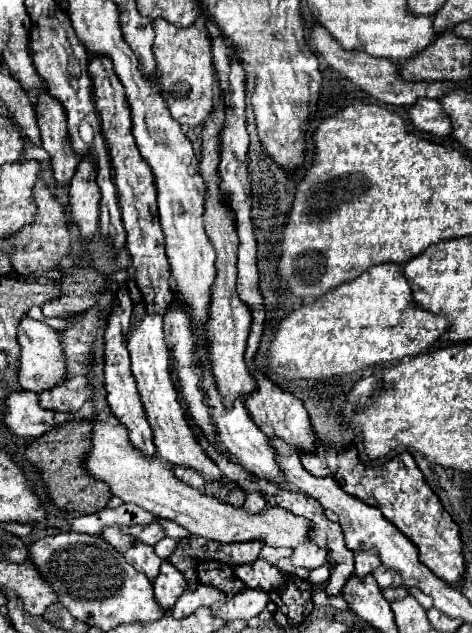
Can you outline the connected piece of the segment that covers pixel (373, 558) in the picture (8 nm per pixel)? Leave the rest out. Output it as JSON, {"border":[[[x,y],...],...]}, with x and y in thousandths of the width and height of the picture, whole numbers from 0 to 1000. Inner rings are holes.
{"border":[[[761,872],[761,875],[752,875],[752,907],[761,913],[790,904],[799,894],[807,894],[807,885],[803,885],[799,872]]]}

